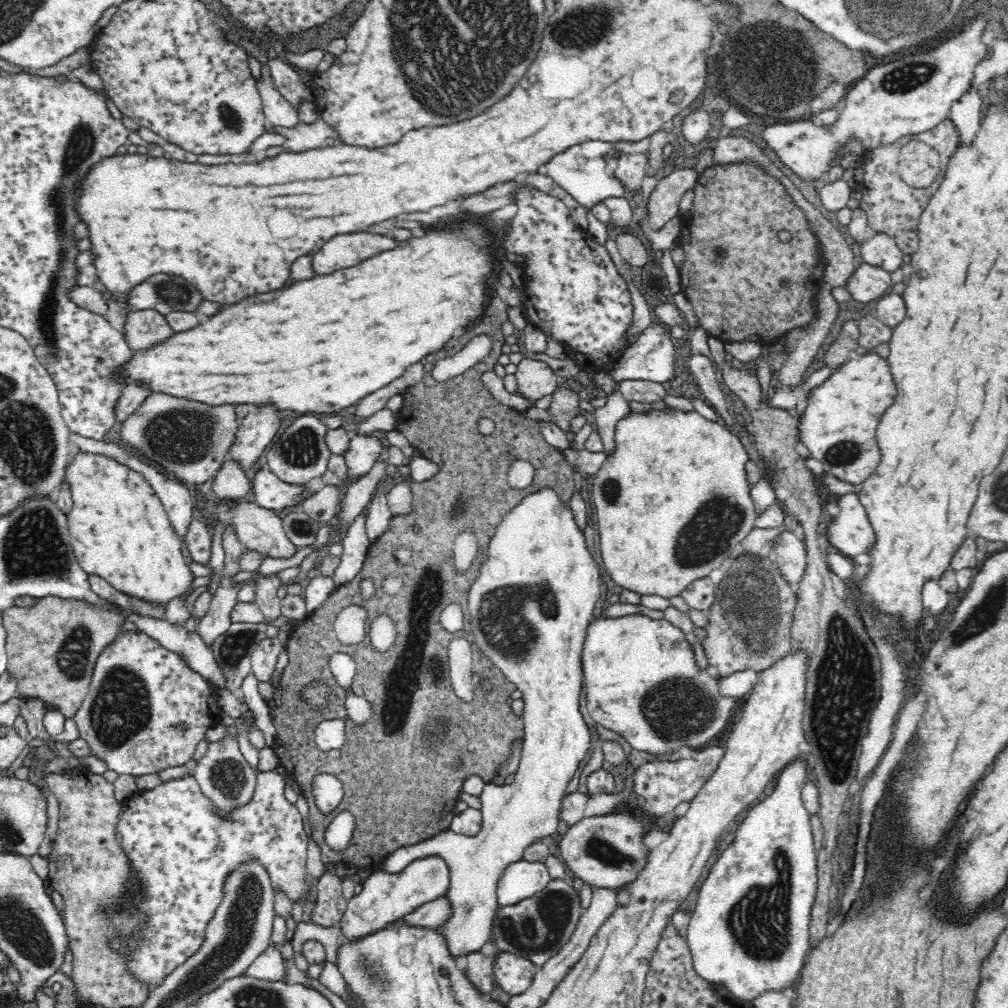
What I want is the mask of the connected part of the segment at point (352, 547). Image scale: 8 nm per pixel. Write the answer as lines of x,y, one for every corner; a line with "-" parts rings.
358,515
346,530
344,538
340,538
339,541
342,543
343,553
339,567
333,576
335,589
346,586
363,567
367,550
372,542
365,529
365,517

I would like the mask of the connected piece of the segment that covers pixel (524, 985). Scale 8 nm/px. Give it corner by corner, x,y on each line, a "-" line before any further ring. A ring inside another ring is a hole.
500,952
494,964
494,976
504,992
512,997
521,995
530,988
537,969
538,966
530,962
530,959

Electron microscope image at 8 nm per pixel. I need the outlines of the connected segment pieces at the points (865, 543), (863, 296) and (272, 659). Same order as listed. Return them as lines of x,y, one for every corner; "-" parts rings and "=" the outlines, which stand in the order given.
846,494
838,500
840,514
829,522
826,543
830,543
848,558
870,556
878,544
878,533
872,523
860,497
=
862,263
848,280
846,289
851,293
852,299
869,303
886,297
886,292
892,290
893,285
892,271
=
268,637
262,640
251,656
250,673
252,676
258,682
269,682
272,674
276,672
280,654
282,654
282,647
279,638

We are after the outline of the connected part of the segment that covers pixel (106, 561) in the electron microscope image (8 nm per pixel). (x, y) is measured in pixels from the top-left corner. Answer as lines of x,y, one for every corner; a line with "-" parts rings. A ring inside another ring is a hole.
73,447
69,461
65,468
65,481
74,504
66,519
73,553
80,567
88,575
101,576
116,589
140,598
167,603
176,596
182,596
192,580
180,551
183,542
146,475
122,463
118,457
76,447

